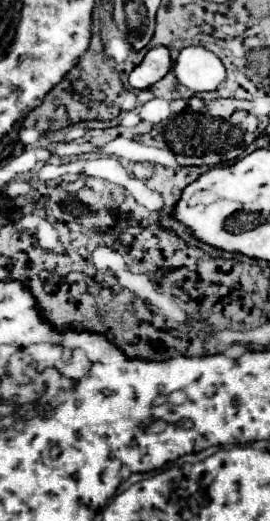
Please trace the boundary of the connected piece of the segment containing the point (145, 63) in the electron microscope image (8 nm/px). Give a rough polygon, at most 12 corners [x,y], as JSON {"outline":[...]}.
{"outline":[[159,45],[129,73],[135,89],[149,89],[171,69],[171,53]]}

